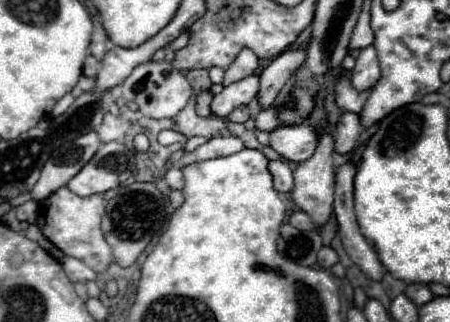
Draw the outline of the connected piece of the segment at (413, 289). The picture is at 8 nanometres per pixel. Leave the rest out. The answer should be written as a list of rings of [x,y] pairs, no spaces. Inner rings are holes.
[[[409,284],[407,290],[405,290],[405,294],[407,294],[417,306],[423,306],[423,304],[427,304],[427,302],[433,300],[433,294],[431,294],[431,290],[429,290],[425,284]]]

